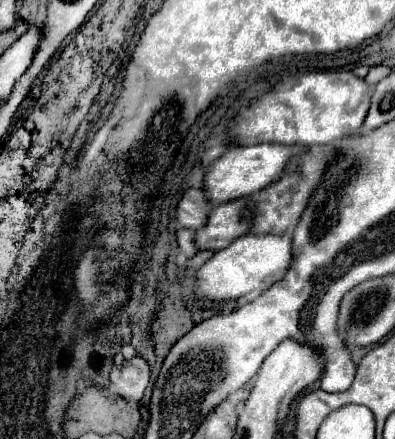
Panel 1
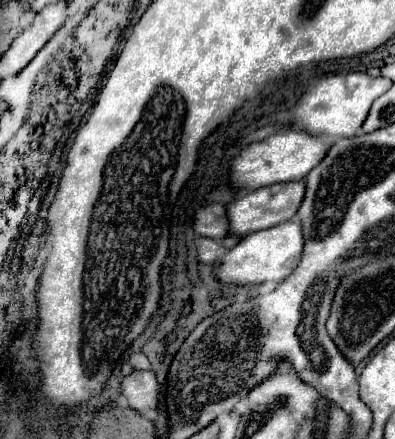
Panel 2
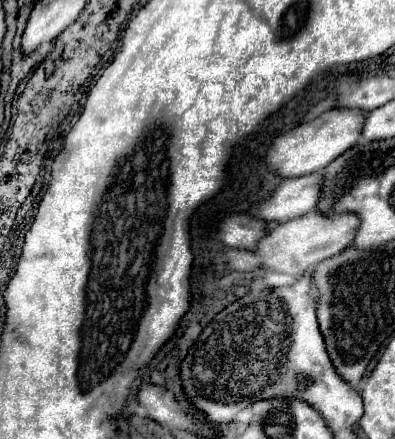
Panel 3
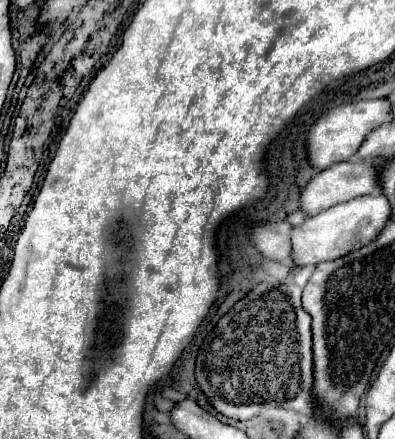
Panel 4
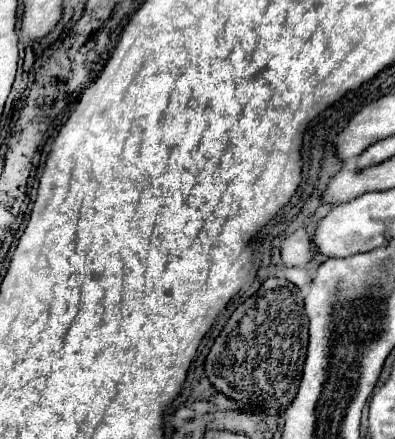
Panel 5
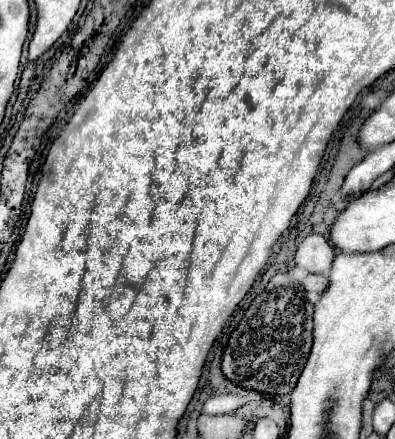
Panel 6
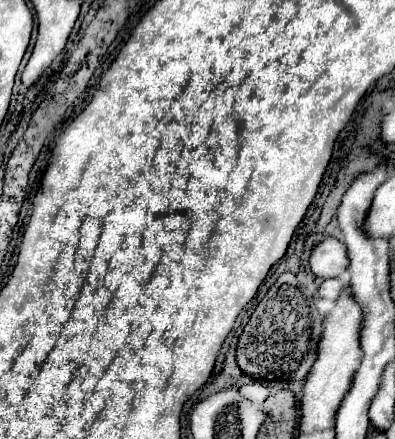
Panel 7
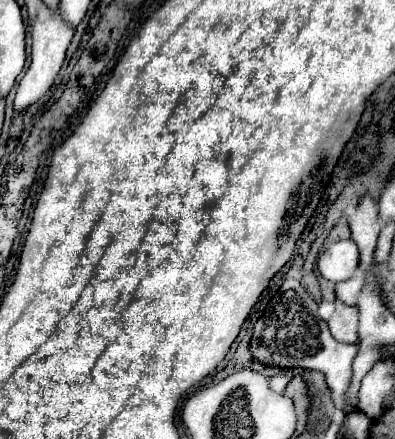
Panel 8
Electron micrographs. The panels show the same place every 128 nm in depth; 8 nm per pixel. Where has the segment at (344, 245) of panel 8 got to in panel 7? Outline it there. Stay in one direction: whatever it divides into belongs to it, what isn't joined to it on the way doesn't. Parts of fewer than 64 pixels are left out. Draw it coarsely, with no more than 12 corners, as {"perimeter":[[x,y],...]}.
{"perimeter":[[324,238],[310,254],[318,278],[336,278],[348,268],[344,242]]}

